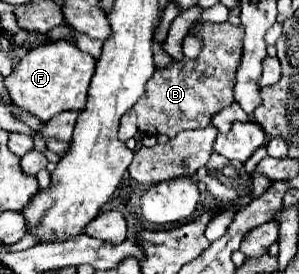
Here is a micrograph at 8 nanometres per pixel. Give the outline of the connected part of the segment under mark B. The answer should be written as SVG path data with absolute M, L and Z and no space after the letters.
M205 23L199 29L199 37L203 39L203 53L197 59L171 61L147 81L145 93L133 107L141 133L175 137L183 129L203 129L215 113L233 103L235 69L239 67L243 51L243 27Z

